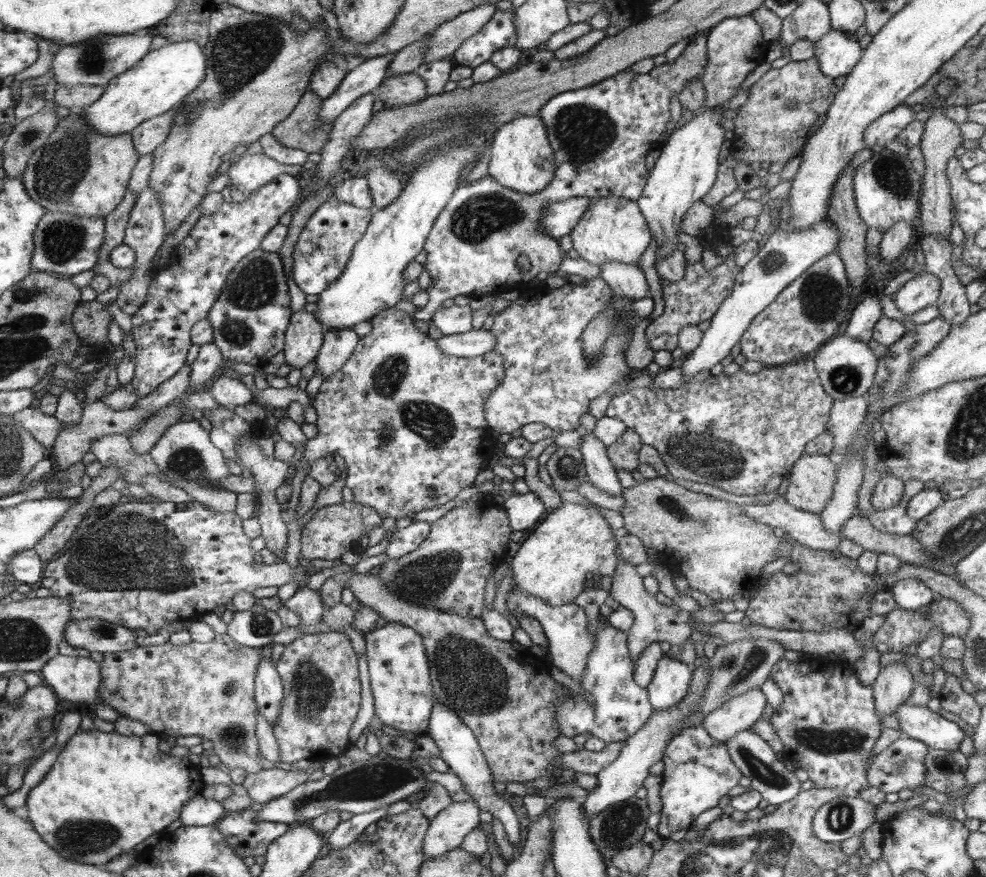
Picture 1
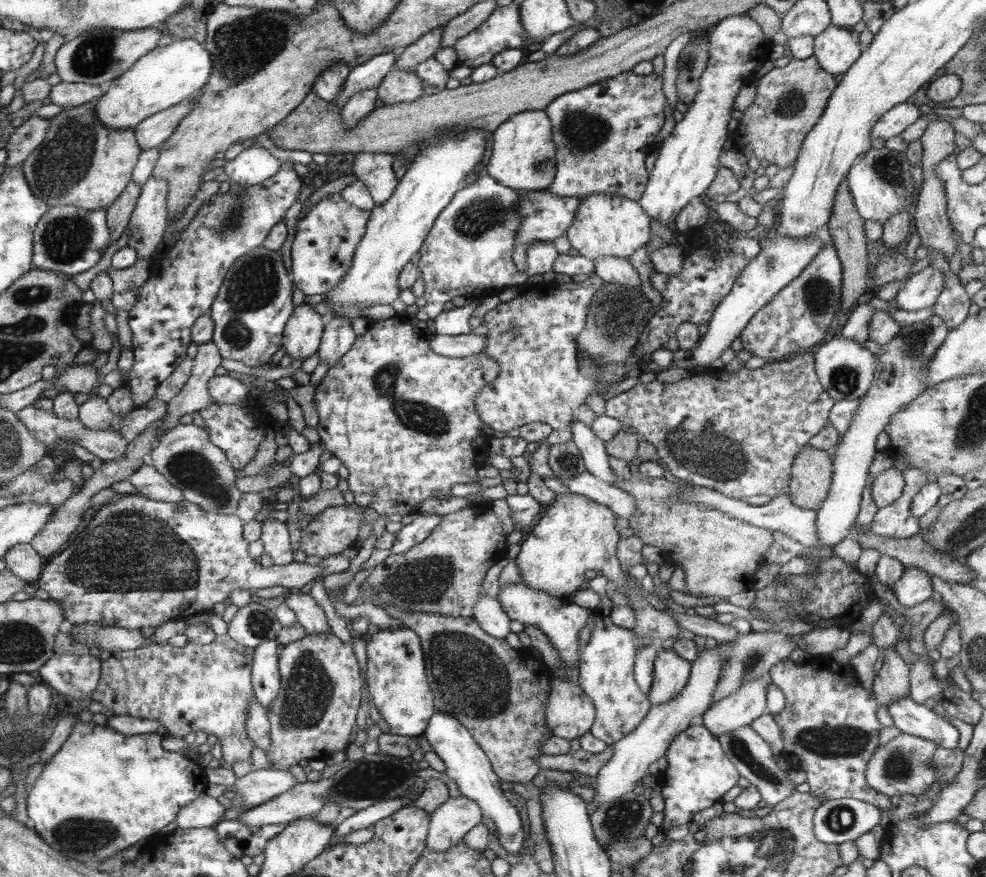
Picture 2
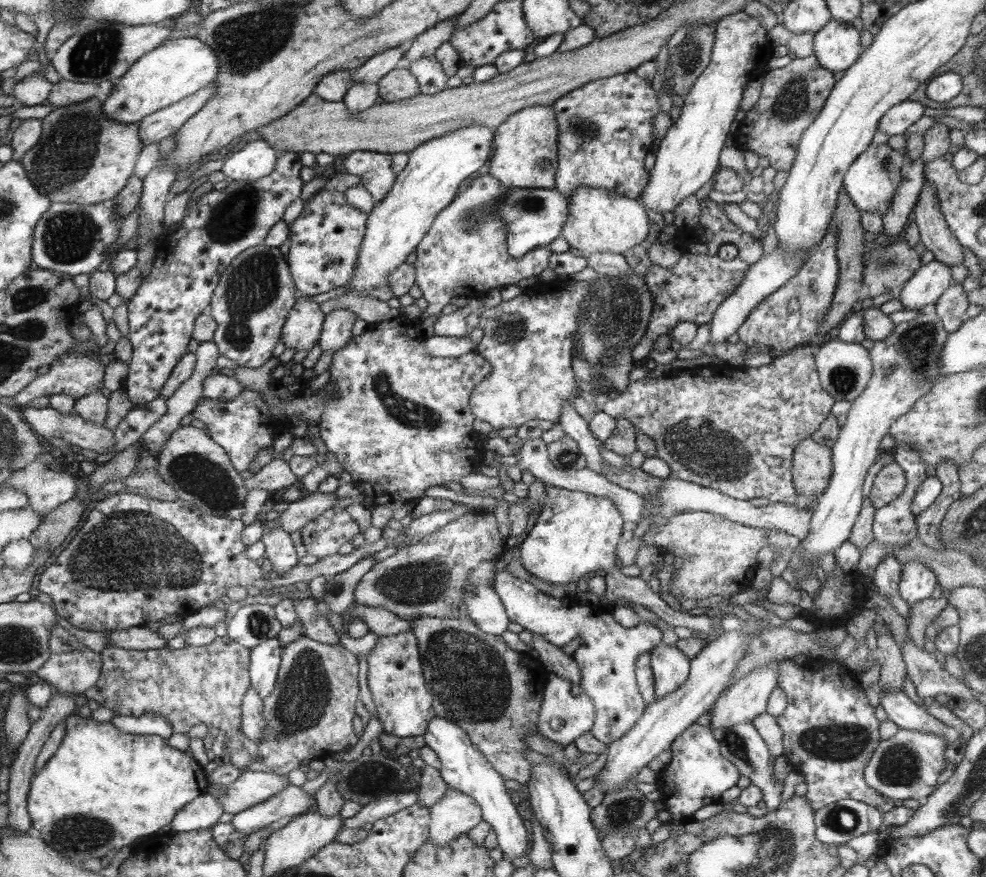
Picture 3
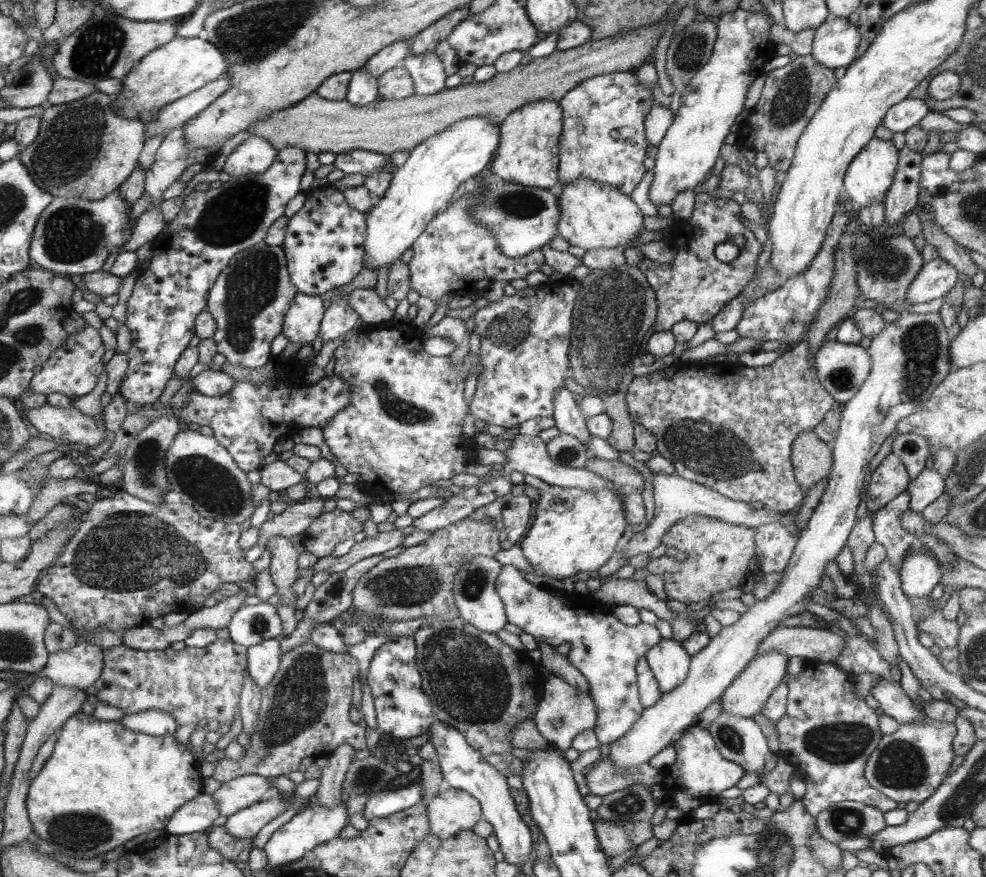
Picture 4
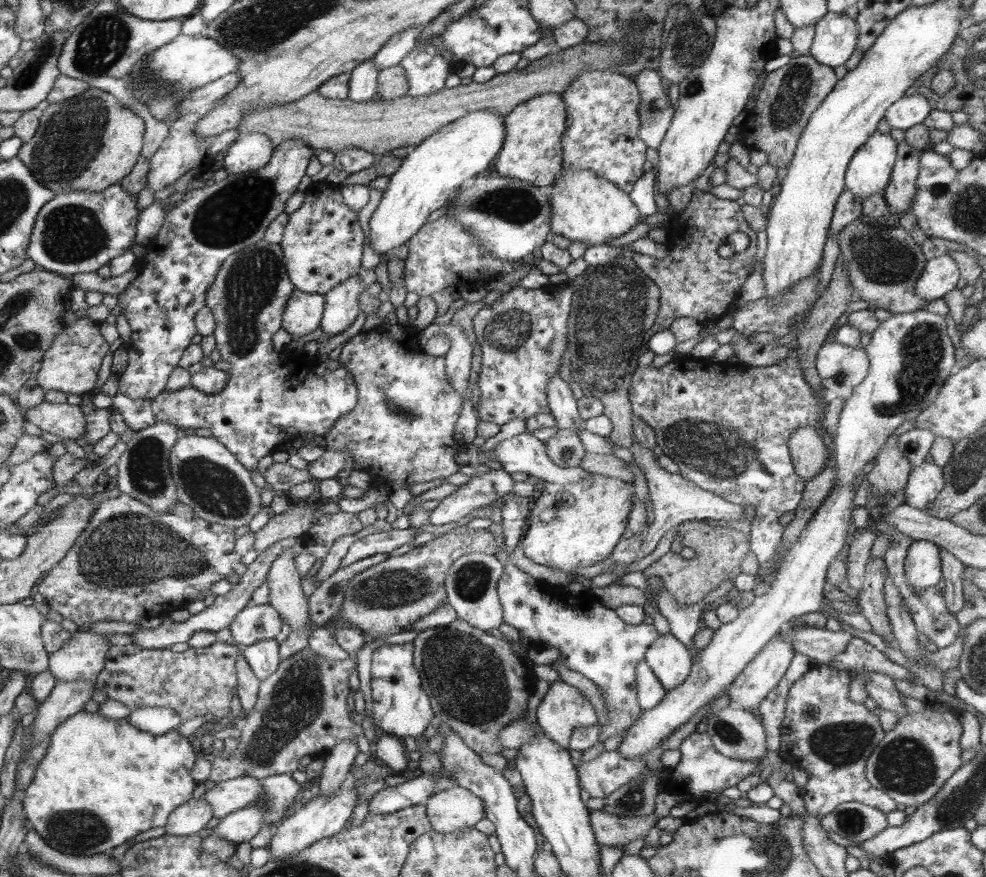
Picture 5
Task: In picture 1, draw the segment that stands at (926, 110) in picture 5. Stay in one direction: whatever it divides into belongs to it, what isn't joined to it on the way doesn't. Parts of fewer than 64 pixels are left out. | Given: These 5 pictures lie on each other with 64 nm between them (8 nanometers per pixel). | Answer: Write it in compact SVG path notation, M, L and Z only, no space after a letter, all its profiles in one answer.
M904 104L878 118L865 132L866 149L872 150L874 145L884 148L888 143L896 139L900 132L914 119L916 119L916 113L910 110L910 106Z

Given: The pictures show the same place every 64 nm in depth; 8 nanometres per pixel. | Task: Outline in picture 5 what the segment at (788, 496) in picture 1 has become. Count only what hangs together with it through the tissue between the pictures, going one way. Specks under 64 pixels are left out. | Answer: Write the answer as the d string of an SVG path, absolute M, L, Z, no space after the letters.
M815 426L798 427L789 438L793 465L804 481L811 480L821 473L829 462L829 449L825 439Z

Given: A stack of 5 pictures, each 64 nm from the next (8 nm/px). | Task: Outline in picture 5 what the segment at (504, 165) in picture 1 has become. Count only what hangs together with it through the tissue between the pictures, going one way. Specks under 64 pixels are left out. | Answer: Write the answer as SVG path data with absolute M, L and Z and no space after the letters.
M545 93L519 105L513 113L506 115L505 146L494 162L496 172L532 186L551 187L563 168L562 141L568 129L567 122L568 108L558 94Z

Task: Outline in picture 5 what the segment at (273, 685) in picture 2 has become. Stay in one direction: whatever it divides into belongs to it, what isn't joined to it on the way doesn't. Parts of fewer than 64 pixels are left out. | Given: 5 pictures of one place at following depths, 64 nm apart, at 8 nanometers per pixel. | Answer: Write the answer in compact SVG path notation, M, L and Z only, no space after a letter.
M276 639L261 640L245 646L242 653L252 672L258 676L260 681L267 680L268 676L272 676L281 663L279 644Z

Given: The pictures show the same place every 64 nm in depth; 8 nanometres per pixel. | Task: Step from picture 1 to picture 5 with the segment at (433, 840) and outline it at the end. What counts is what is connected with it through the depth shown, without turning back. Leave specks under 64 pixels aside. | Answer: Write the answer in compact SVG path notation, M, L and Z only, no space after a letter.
M450 785L429 796L428 806L432 830L450 834L475 827L485 817L483 800L458 785Z

